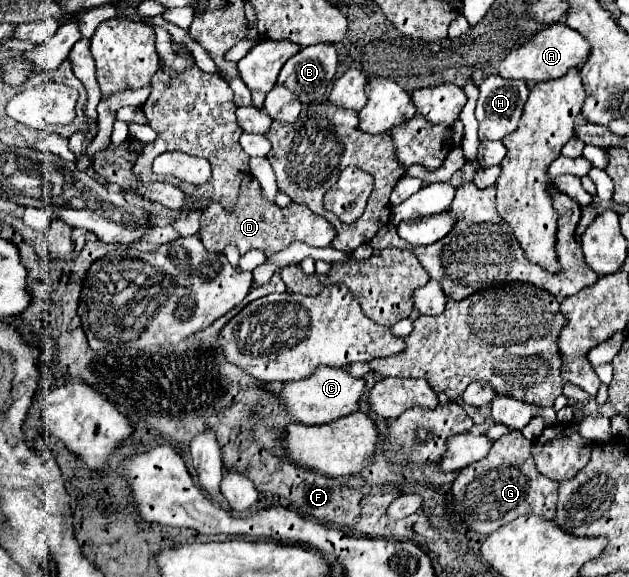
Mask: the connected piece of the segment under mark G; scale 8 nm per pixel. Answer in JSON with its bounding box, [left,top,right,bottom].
[452,430,558,536]

